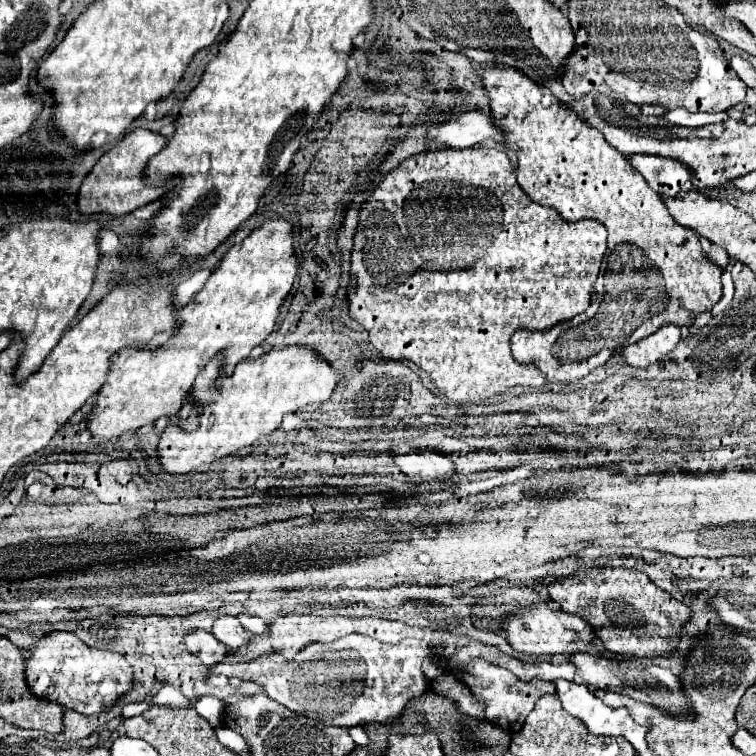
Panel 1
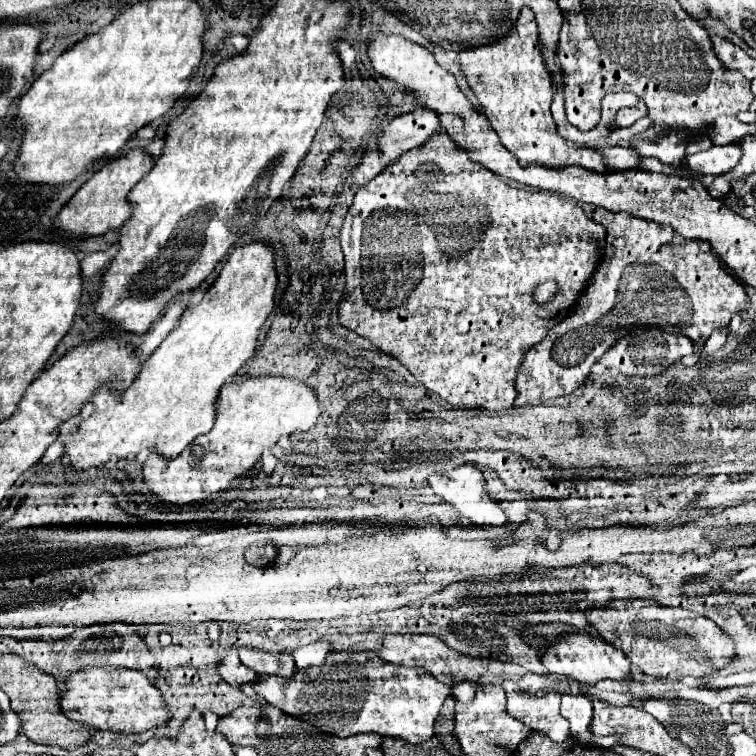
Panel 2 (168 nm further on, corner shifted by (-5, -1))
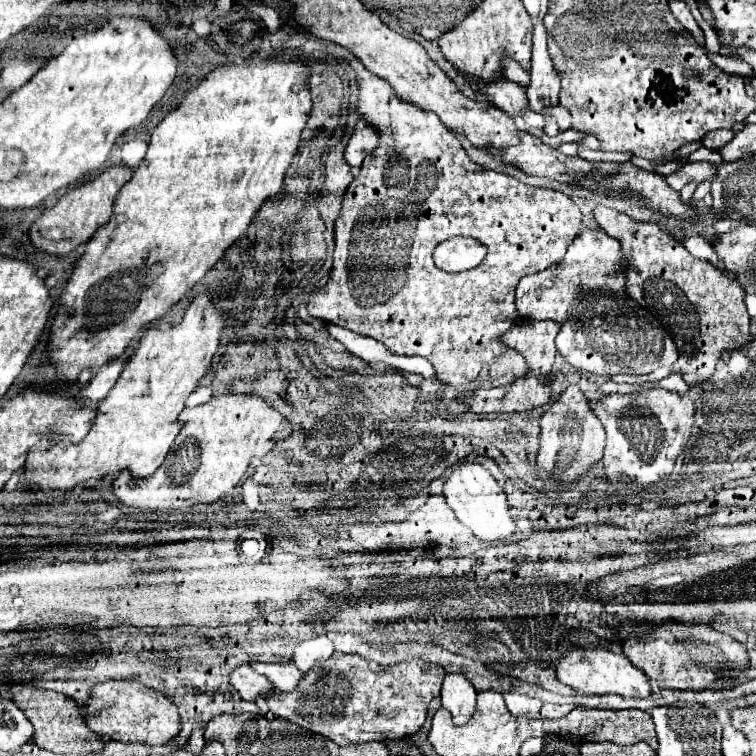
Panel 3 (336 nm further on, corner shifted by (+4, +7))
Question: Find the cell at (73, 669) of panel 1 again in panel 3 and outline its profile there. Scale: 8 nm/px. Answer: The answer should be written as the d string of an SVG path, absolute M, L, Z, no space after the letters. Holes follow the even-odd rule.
M108 680L90 690L90 700L82 706L84 722L100 736L122 742L166 744L180 732L178 708L158 690L146 688L138 680Z

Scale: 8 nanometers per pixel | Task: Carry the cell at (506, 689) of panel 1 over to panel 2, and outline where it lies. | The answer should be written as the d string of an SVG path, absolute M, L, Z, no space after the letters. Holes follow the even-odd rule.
M505 682L507 692L507 712L529 726L531 730L545 732L551 740L561 744L569 736L569 724L559 714L561 694L543 694L543 696L529 696L515 682Z

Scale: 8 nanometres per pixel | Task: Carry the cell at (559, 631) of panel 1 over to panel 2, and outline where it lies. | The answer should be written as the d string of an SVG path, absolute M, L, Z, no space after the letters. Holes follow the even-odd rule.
M567 634L559 640L559 644L551 644L551 648L547 648L547 660L543 660L543 664L551 674L577 680L583 686L593 686L605 678L627 682L631 674L631 666L625 652L619 652L617 648L609 646L605 640L587 634L575 634L575 636Z

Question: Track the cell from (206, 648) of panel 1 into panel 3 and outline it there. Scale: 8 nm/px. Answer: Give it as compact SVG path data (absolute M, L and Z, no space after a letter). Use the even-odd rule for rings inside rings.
M246 662L240 664L230 674L230 684L236 688L242 700L256 700L258 696L264 696L264 692L274 690L270 680L258 672L254 672Z

